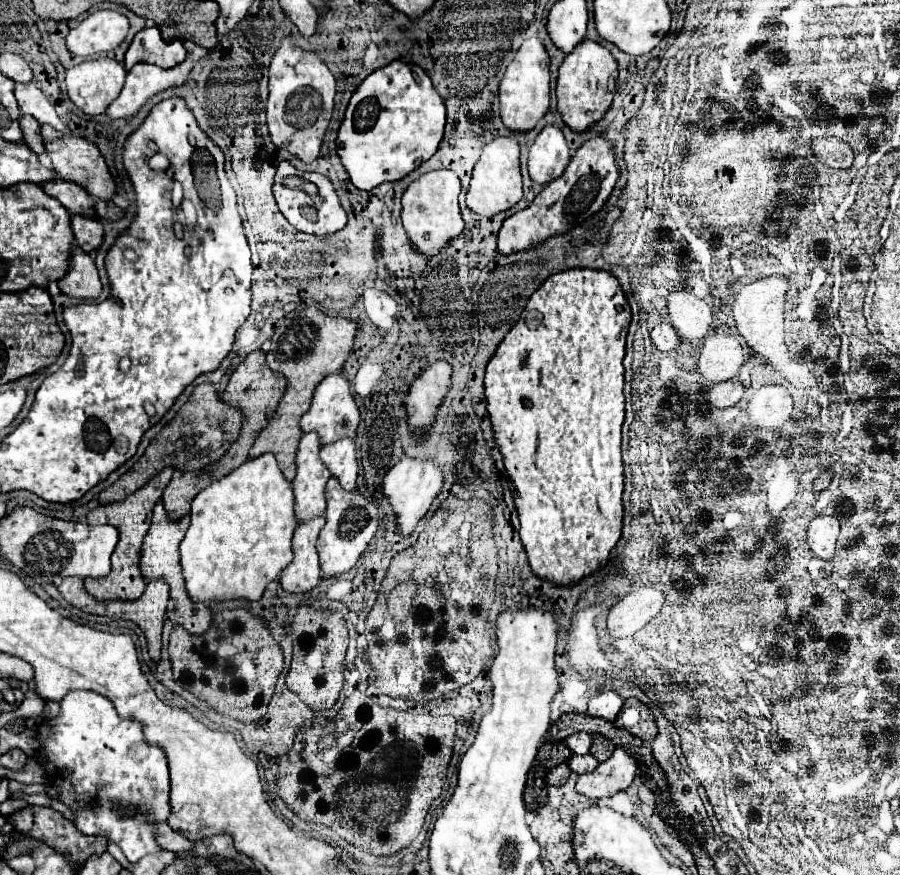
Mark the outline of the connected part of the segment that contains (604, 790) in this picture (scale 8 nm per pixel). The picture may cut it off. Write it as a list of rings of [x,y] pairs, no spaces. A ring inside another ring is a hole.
[[[616,747],[610,759],[600,763],[592,773],[584,773],[578,777],[576,791],[590,799],[612,797],[614,793],[630,787],[636,769],[638,765],[634,757],[630,757],[622,747]]]

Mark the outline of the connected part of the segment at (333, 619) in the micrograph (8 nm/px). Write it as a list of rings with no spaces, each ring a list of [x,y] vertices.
[[[300,607],[290,625],[294,659],[286,675],[286,687],[296,693],[312,711],[330,709],[338,701],[342,689],[344,655],[348,647],[348,629],[338,611],[316,611],[312,607]]]

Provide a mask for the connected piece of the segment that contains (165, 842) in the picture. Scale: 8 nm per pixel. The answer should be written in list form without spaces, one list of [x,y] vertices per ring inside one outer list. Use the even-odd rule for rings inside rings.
[[[158,823],[154,829],[154,837],[156,843],[166,849],[166,851],[174,851],[174,853],[182,853],[186,849],[190,849],[190,839],[180,837],[180,833],[172,831],[166,823]]]

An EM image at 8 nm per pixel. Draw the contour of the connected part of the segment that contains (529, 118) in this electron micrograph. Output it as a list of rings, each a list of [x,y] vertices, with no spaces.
[[[530,37],[516,51],[514,61],[508,65],[504,79],[500,83],[500,117],[506,129],[512,133],[526,133],[536,127],[536,123],[550,109],[550,69],[548,53],[538,37]]]

